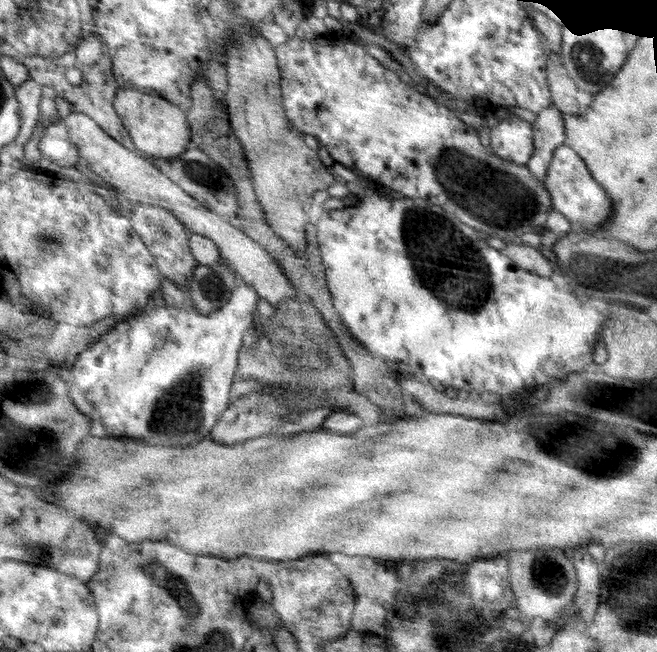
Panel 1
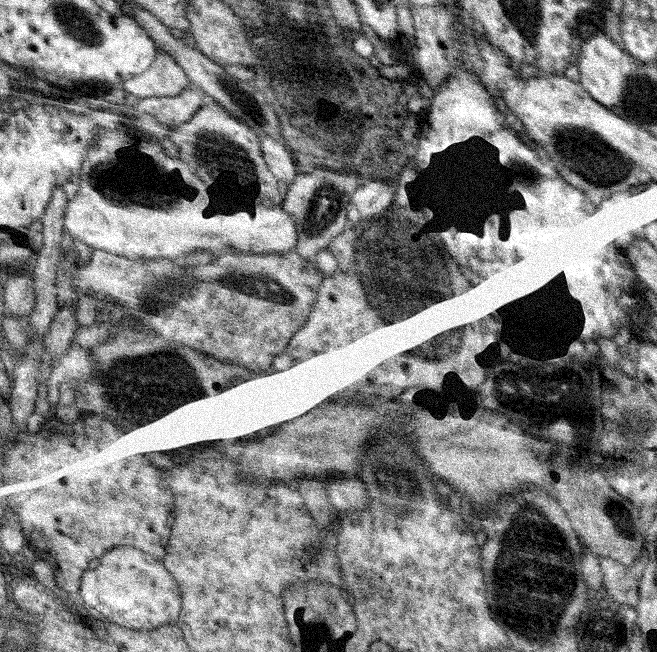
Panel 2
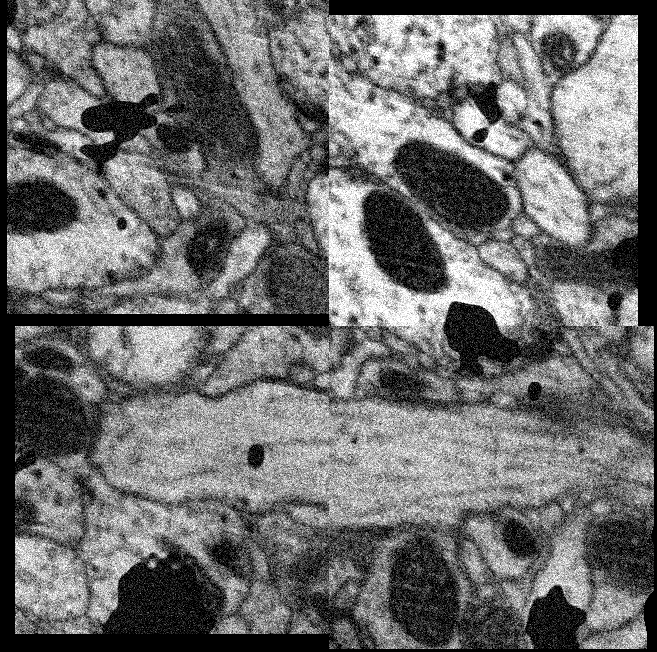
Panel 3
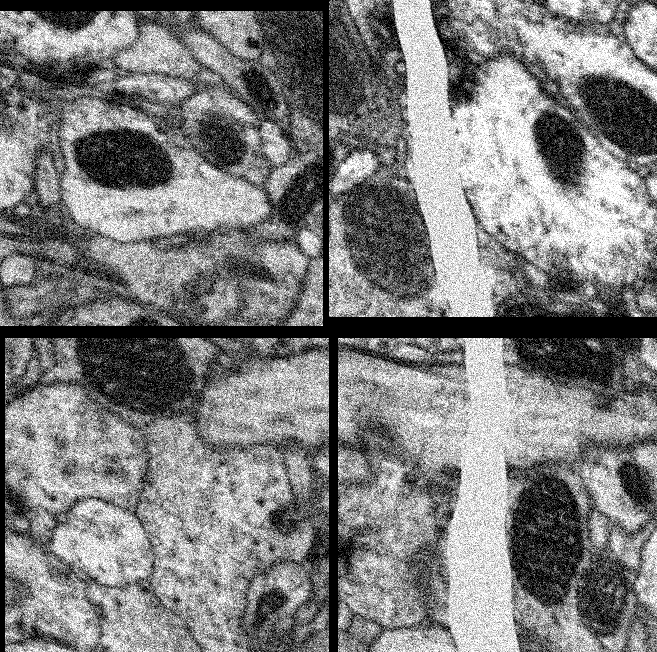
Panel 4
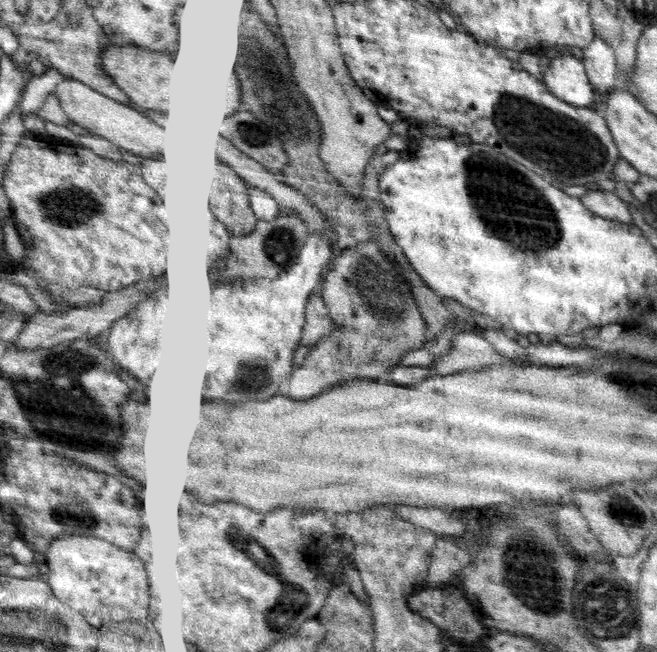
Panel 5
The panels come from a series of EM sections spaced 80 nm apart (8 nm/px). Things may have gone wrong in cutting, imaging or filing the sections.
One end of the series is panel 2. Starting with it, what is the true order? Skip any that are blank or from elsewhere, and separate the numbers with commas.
2, 4, 3, 5, 1

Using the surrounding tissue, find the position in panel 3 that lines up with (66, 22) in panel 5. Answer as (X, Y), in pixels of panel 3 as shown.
(67, 25)

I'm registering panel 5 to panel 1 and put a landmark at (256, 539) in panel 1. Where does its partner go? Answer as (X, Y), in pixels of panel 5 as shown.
(333, 497)

